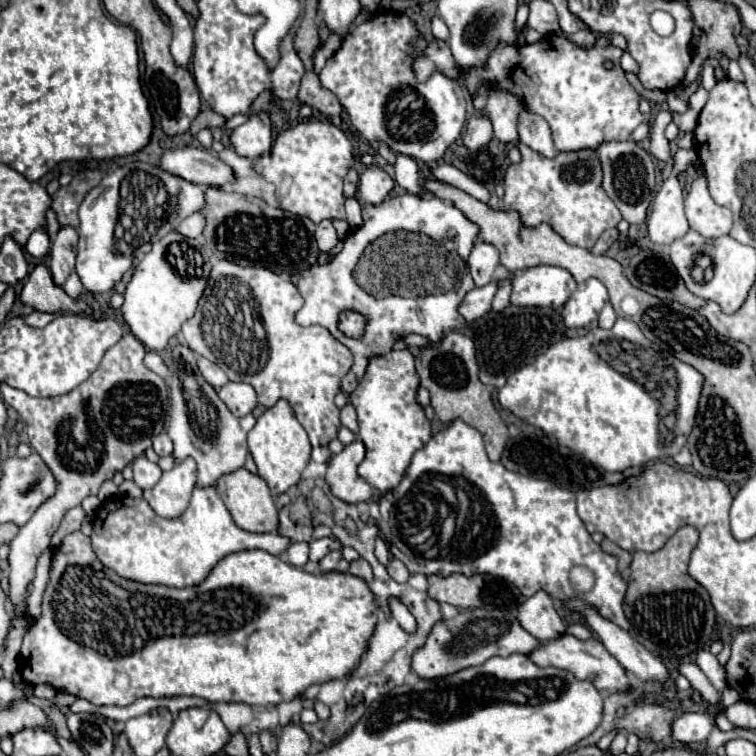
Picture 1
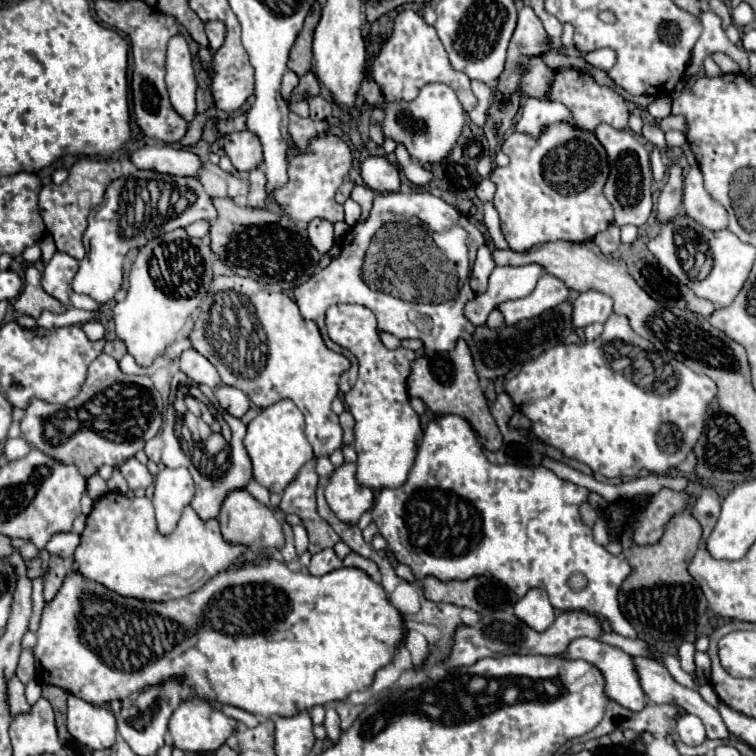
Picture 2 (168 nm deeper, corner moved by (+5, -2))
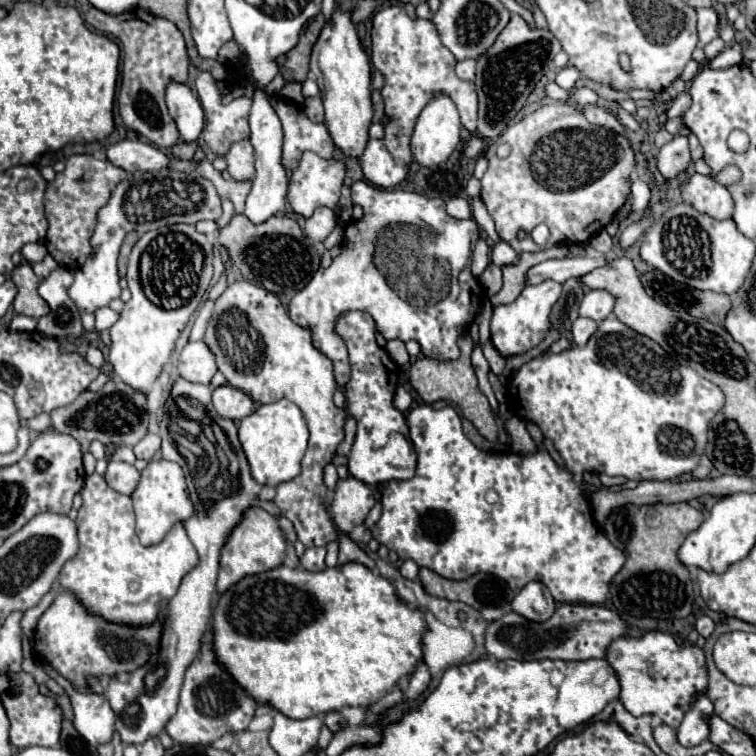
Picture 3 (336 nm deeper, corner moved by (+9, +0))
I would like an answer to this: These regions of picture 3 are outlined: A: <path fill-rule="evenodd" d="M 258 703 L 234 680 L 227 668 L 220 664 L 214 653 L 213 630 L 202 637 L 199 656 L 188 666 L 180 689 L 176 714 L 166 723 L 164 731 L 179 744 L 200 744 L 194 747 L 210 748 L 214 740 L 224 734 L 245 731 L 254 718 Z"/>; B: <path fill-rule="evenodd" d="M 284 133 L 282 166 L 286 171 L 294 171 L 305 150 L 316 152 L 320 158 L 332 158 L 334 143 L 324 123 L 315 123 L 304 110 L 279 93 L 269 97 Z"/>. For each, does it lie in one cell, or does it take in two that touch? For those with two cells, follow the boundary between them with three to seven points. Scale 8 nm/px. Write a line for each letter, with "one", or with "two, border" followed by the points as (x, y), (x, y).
A: one
B: one

